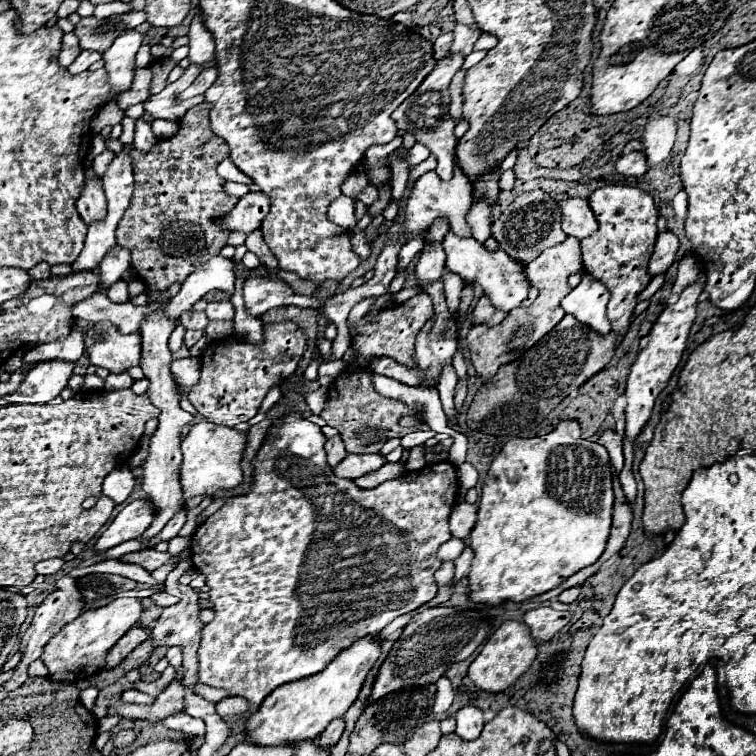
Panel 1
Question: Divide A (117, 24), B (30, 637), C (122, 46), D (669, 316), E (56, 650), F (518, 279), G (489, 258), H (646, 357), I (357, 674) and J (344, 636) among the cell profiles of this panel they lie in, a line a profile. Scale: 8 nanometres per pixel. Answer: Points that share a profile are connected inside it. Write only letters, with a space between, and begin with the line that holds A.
A
B
C
D H
E
F G
I
J

